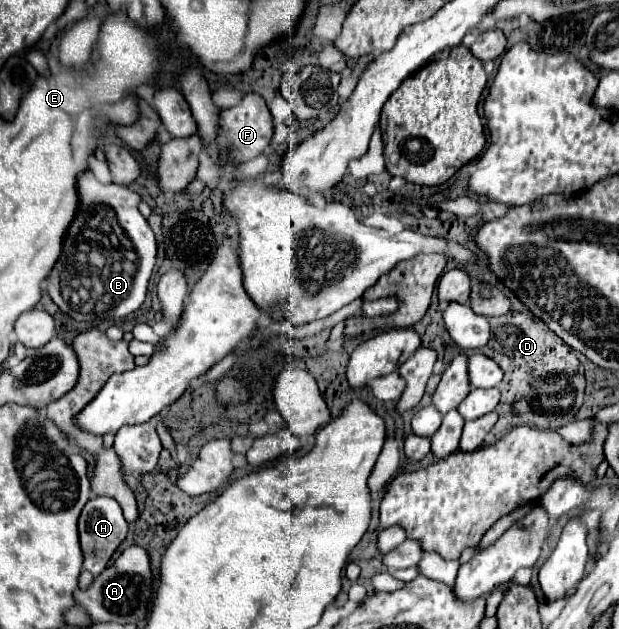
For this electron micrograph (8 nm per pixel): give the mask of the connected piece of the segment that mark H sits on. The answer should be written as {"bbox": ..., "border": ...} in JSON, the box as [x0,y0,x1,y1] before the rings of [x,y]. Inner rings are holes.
{"bbox":[78,497,128,575],"border":[[[92,497],[78,519],[78,533],[80,533],[80,547],[84,555],[84,569],[90,571],[92,575],[100,575],[100,571],[108,565],[112,553],[118,549],[118,545],[124,541],[128,533],[128,523],[122,515],[120,505],[116,499],[110,497]]]}

